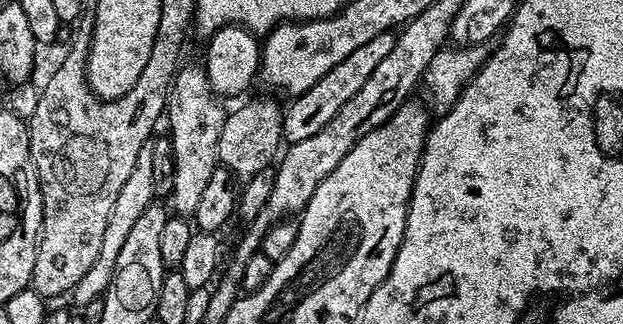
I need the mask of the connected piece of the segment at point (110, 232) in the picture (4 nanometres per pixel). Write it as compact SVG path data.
M145 145L138 153L138 161L126 181L126 185L122 185L118 198L114 200L114 209L110 209L110 221L106 221L106 234L102 237L102 249L98 249L98 261L94 261L94 265L90 265L90 273L86 273L86 277L82 277L82 281L78 281L78 285L70 293L71 298L76 298L77 308L84 308L88 301L103 296L104 291L108 288L108 282L112 279L114 265L118 261L118 252L122 249L122 244L126 242L130 228L138 222L138 217L142 217L142 209L146 209L153 202L152 148Z

